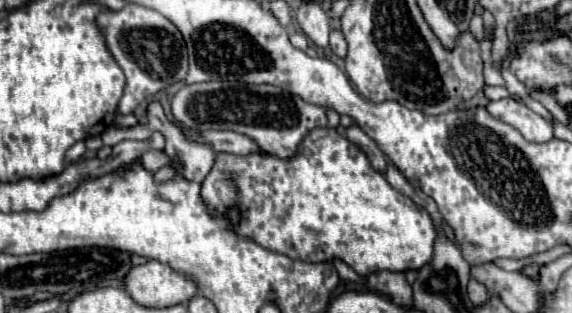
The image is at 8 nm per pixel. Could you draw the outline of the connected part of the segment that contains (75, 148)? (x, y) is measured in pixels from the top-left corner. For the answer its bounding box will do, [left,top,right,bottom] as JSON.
[66,141,86,163]

